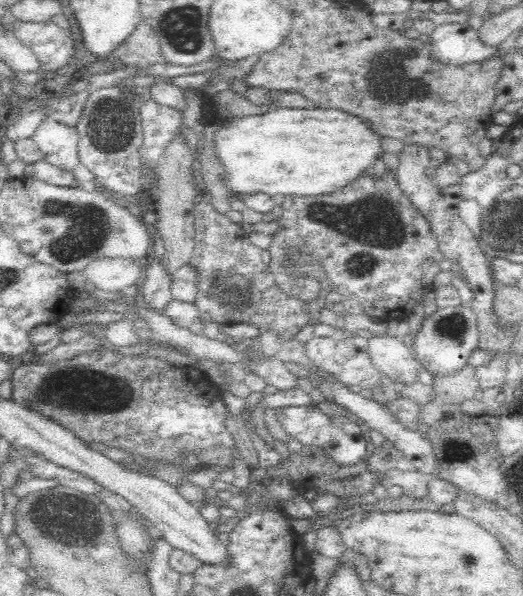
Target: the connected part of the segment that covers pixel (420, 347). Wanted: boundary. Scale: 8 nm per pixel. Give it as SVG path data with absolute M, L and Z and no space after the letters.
M470 305L437 308L426 321L420 322L423 327L414 339L414 357L419 366L433 373L454 373L468 361L468 353L478 347L479 330L477 317Z

